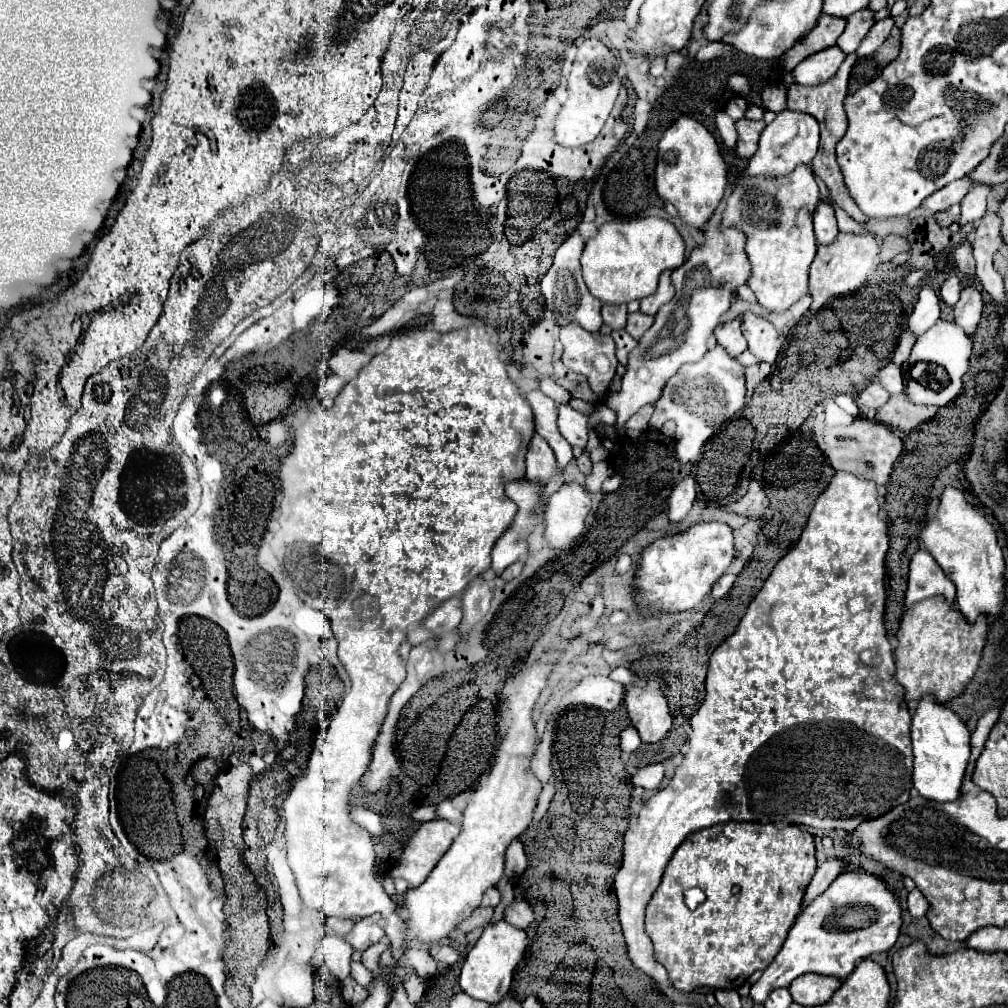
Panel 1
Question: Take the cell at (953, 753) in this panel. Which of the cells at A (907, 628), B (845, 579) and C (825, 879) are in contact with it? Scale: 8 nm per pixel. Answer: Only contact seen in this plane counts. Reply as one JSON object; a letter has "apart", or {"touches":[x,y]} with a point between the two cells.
{"A":{"touches":[934,698]},"B":{"touches":[912,754]},"C":"apart"}

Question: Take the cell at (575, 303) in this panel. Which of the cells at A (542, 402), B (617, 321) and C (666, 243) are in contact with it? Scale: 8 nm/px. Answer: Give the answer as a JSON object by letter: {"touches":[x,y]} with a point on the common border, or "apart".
{"A":"apart","B":{"touches":[601,314]},"C":{"touches":[583,278]}}

